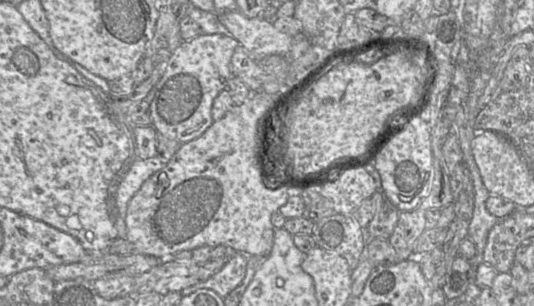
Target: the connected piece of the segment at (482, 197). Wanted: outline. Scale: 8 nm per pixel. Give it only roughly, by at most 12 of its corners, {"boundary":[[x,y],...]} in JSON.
{"boundary":[[461,151],[475,195],[467,238],[476,246],[471,261],[483,263],[489,231],[501,218],[485,202],[491,195],[482,182],[473,155]]}

